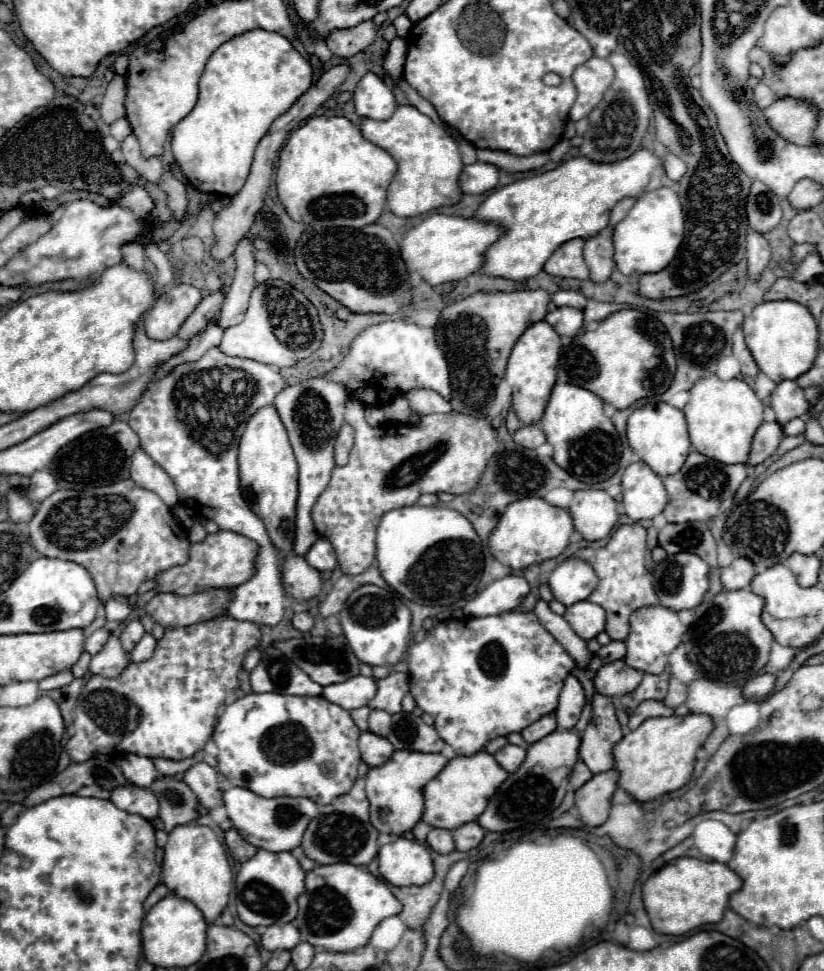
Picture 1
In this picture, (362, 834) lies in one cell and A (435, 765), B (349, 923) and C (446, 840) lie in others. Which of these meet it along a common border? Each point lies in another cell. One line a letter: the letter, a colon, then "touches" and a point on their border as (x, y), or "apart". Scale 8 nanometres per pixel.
A: touches (369, 815)
B: touches (339, 862)
C: apart

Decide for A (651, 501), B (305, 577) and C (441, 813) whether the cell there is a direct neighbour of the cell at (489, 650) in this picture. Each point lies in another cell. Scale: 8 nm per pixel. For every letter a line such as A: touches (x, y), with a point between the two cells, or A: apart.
A: apart
B: apart
C: touches (468, 754)

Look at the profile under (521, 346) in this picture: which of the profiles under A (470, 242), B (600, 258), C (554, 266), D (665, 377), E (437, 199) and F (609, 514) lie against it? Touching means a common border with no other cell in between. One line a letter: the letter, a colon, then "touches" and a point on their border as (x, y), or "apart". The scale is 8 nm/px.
A: apart
B: apart
C: apart
D: touches (559, 360)
E: apart
F: apart

